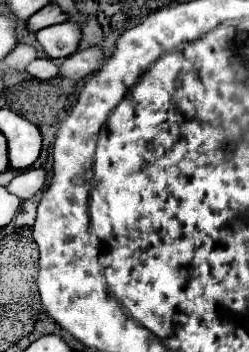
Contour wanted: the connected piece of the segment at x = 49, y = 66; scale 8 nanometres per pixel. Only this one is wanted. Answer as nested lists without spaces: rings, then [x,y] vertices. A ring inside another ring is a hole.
[[[37,58],[37,60],[33,60],[33,62],[25,68],[25,72],[27,72],[29,76],[37,78],[37,80],[49,80],[49,78],[57,76],[59,66],[57,66],[53,60],[49,60],[49,58]]]

